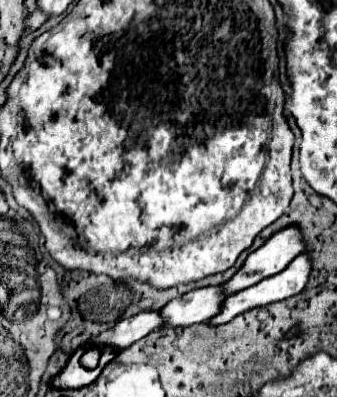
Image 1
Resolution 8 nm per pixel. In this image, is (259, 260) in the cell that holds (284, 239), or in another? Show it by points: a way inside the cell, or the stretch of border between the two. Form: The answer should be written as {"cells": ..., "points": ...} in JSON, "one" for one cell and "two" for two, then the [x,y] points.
{"cells":"one","points":[[271,250]]}

